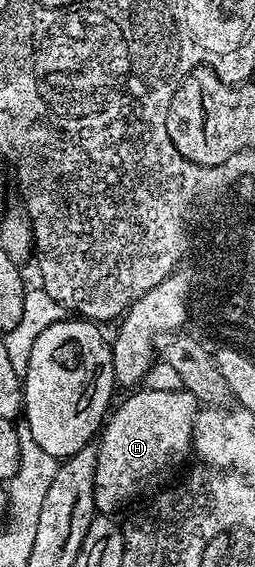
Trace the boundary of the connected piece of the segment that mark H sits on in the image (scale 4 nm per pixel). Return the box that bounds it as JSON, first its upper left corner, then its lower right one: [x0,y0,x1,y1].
[93,387,199,514]

